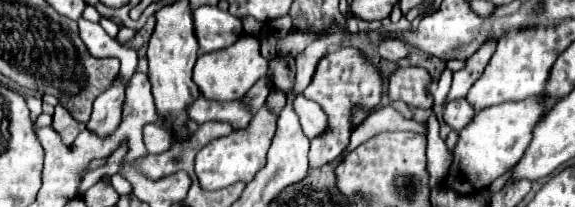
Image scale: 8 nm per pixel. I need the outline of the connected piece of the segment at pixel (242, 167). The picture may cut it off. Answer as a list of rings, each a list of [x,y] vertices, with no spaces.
[[[264,104],[256,112],[252,124],[246,130],[236,130],[230,136],[218,138],[212,144],[208,144],[204,150],[200,150],[196,156],[196,176],[200,180],[201,188],[214,191],[230,186],[234,182],[248,184],[256,176],[256,172],[266,164],[266,152],[270,148],[272,136],[276,134],[276,120],[278,120],[278,114],[270,112],[268,104]]]

